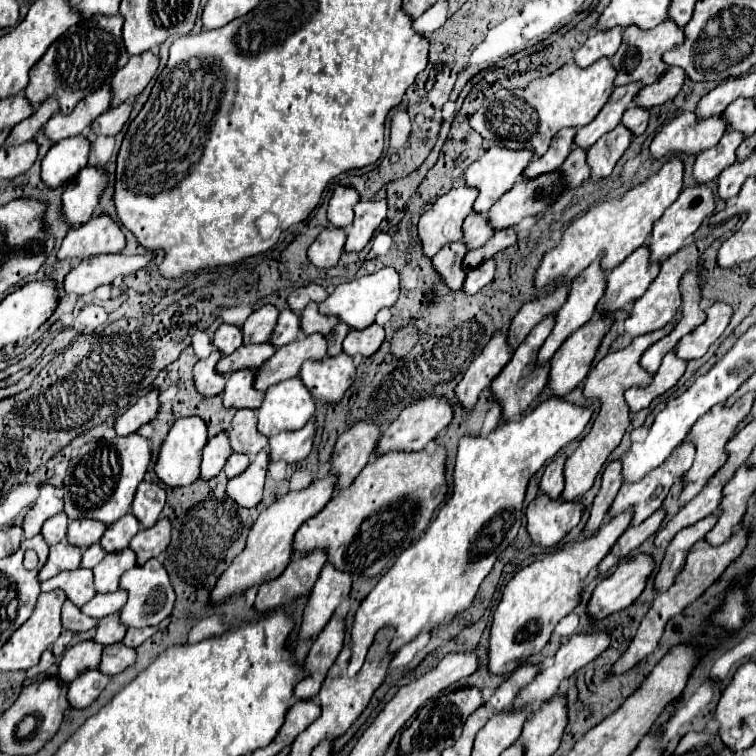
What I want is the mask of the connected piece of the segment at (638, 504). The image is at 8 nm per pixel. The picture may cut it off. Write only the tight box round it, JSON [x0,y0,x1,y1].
[607,441,695,525]

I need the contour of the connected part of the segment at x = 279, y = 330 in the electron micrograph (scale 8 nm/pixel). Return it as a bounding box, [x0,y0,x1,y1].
[269,309,301,349]

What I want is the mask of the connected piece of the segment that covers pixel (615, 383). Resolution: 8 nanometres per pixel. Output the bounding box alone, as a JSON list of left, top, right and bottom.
[561,319,675,501]

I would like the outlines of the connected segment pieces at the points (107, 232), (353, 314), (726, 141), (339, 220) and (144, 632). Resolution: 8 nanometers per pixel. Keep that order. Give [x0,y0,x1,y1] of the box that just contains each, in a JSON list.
[[57,213,125,259],[319,267,399,331],[693,129,745,183],[327,187,359,229],[123,625,161,649]]

